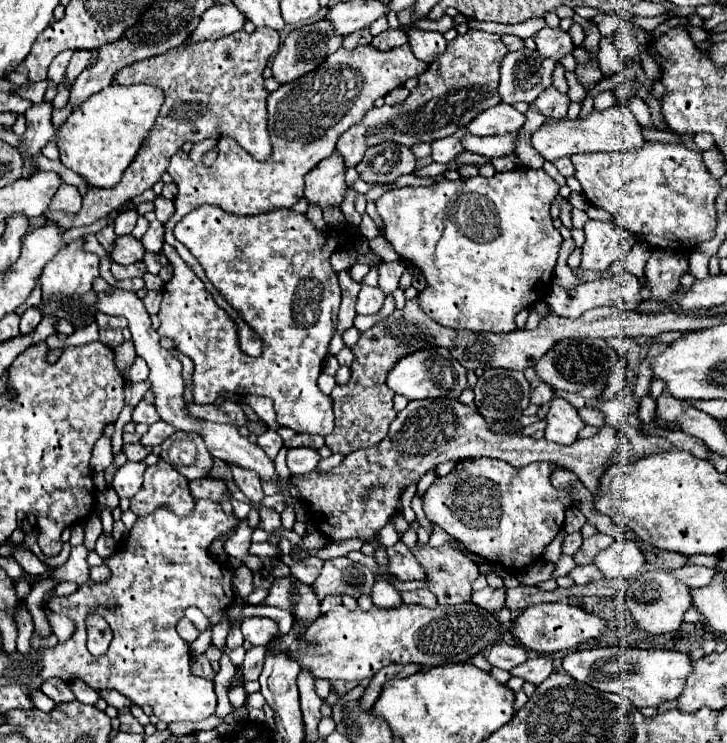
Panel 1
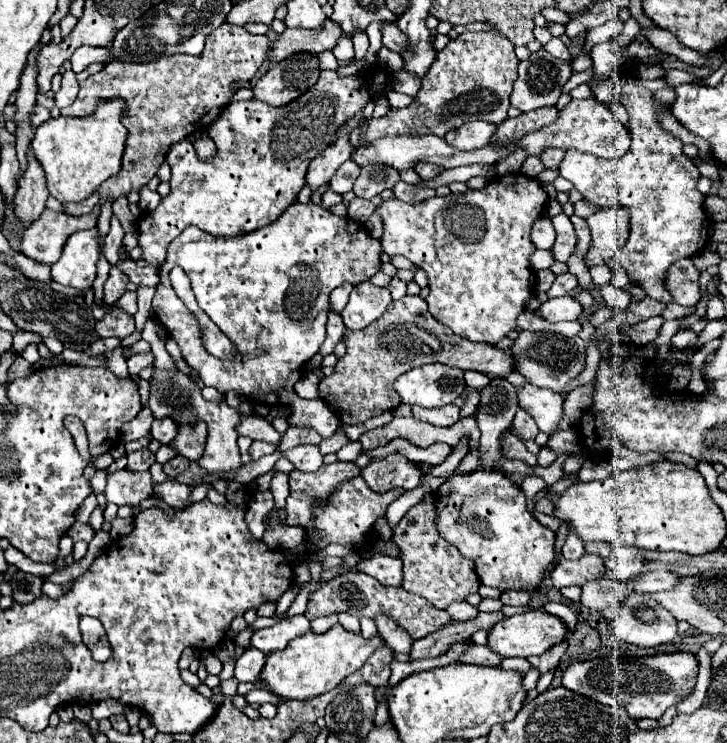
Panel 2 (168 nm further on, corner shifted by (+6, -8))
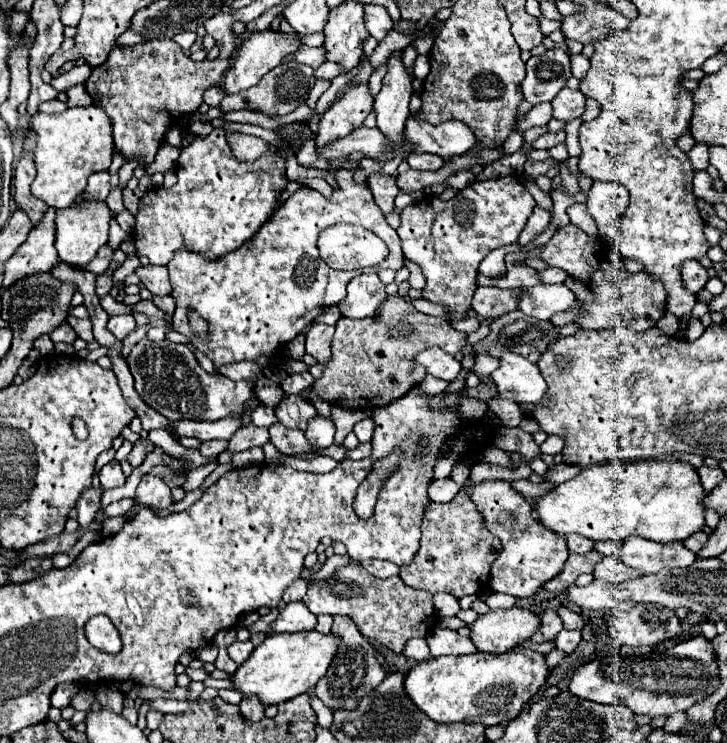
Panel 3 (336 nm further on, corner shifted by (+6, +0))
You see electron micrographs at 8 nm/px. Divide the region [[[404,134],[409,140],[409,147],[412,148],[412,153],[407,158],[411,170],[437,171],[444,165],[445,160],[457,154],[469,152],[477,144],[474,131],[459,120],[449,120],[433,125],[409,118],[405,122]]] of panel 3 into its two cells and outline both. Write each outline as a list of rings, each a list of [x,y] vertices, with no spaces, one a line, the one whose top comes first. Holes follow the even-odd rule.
[[[409,118],[404,134],[413,153],[435,154],[443,160],[469,152],[477,144],[474,131],[459,120],[433,125]]]
[[[411,153],[407,158],[411,170],[437,171],[444,165],[441,156],[429,153]]]

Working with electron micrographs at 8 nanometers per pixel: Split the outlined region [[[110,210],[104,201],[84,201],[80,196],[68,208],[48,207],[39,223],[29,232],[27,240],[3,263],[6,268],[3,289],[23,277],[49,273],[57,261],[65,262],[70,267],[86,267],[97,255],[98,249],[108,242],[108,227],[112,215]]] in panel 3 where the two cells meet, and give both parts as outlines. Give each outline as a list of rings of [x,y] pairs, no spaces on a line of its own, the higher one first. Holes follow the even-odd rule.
[[[80,196],[76,197],[73,206],[59,209],[55,219],[55,247],[59,261],[70,267],[86,267],[97,255],[98,249],[108,242],[108,227],[112,215],[110,210],[104,201],[84,201]]]
[[[48,207],[39,223],[32,228],[25,242],[5,260],[3,289],[23,277],[49,273],[59,261],[55,247],[55,219],[59,209]]]

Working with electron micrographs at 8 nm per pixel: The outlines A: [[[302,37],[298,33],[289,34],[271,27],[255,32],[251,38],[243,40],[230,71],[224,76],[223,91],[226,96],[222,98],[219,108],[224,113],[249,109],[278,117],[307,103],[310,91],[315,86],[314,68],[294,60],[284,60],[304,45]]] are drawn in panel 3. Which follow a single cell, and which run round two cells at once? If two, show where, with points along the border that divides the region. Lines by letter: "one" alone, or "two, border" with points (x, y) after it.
A: two, border (284, 60), (270, 69), (253, 85), (226, 95)

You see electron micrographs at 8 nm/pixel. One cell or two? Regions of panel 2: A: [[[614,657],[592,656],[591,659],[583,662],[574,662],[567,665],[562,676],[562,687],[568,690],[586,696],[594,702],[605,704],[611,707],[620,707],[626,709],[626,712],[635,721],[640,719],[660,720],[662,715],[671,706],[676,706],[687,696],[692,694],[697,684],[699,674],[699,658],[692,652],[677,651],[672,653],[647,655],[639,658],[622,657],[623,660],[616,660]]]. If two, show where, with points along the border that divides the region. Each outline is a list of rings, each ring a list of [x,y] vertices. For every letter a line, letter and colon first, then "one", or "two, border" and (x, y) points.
A: one

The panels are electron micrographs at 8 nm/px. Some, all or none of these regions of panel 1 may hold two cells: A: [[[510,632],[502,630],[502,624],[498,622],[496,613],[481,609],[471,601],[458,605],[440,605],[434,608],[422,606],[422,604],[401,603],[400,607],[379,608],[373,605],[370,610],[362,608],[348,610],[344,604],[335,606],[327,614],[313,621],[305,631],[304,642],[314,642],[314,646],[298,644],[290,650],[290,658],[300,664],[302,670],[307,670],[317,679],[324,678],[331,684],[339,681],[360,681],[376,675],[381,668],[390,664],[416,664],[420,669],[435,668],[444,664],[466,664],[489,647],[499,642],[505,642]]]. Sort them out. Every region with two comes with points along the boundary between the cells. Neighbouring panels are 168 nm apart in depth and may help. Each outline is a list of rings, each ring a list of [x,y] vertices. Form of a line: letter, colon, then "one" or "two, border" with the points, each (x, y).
A: one

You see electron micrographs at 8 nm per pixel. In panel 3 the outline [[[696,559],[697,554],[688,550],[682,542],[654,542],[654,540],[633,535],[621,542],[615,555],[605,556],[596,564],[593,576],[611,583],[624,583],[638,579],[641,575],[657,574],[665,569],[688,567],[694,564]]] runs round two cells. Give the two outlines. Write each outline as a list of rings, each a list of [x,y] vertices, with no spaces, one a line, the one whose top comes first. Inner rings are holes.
[[[640,536],[625,538],[616,550],[622,563],[641,575],[657,574],[671,568],[685,568],[694,564],[697,554],[682,542],[654,542]]]
[[[617,554],[605,556],[594,567],[593,576],[611,583],[624,583],[628,580],[638,579],[641,574],[632,567],[626,566]]]

